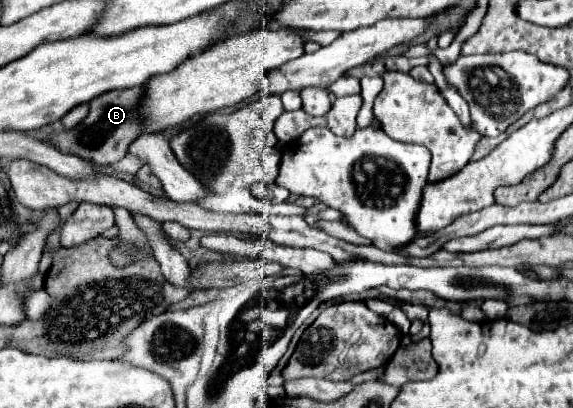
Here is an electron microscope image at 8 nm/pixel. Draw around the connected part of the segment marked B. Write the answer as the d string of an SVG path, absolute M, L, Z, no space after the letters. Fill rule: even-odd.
M141 87L107 91L89 103L91 105L89 115L75 129L57 131L47 137L47 143L61 153L79 155L97 165L113 165L127 155L129 145L139 135L139 123L137 123L139 97L141 97Z

